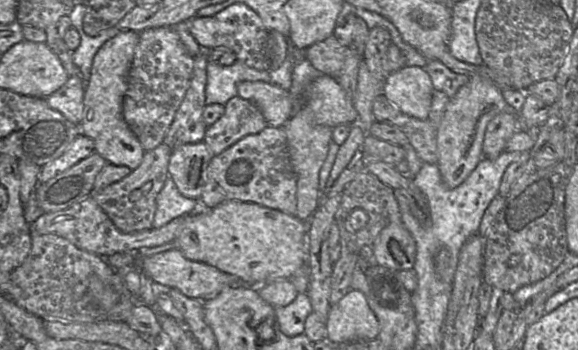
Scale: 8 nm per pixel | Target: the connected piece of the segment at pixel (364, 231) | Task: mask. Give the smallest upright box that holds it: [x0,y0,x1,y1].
[330,170,401,305]

